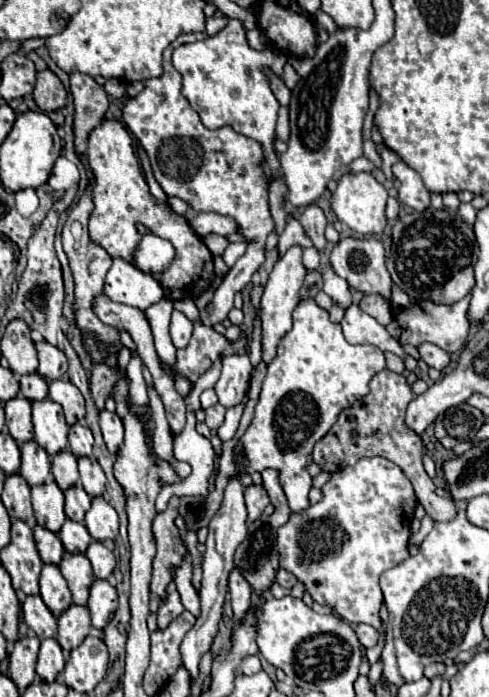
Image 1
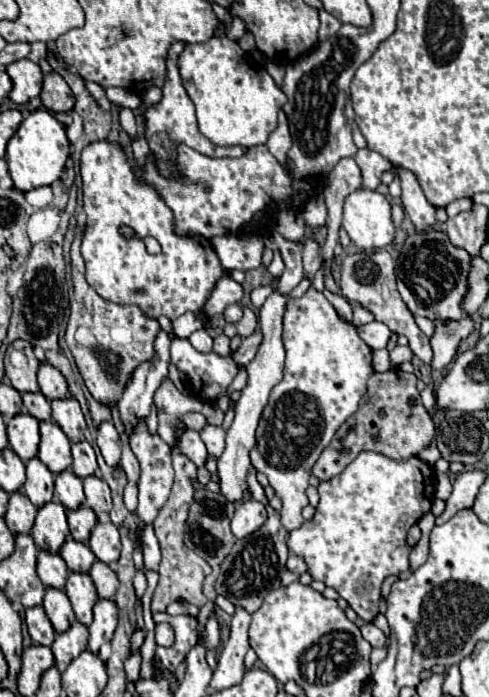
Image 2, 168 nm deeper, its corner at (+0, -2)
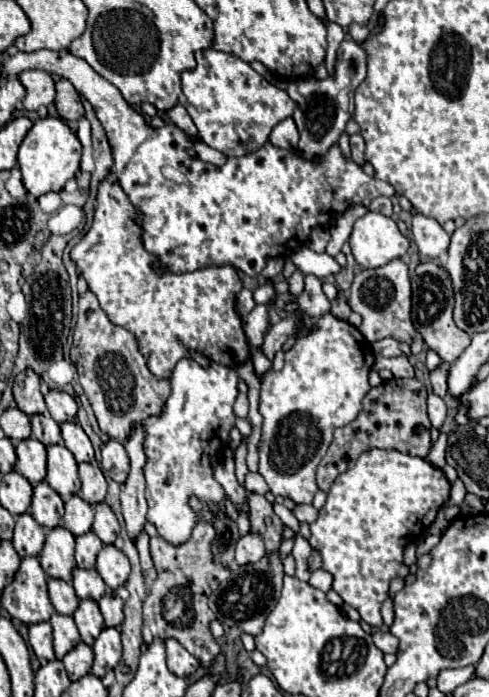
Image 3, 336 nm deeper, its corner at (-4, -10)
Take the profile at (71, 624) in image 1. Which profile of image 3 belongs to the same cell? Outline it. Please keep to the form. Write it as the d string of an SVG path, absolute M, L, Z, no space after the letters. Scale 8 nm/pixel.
M80 642L74 650L70 650L62 662L64 662L64 668L68 672L68 678L70 680L78 680L82 676L86 676L92 668L92 660L94 660L94 652L88 644Z

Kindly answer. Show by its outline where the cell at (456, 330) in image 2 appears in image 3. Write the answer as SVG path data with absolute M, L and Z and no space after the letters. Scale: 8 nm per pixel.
M440 362L432 372L430 372L430 382L432 382L432 390L438 396L444 396L448 390L448 364Z

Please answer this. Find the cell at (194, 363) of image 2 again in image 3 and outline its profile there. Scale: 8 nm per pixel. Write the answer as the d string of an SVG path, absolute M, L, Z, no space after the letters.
M180 358L172 370L172 396L168 398L164 412L158 418L146 418L144 426L146 426L146 500L148 500L148 520L156 526L158 534L162 538L166 538L172 544L182 544L188 536L190 530L194 528L194 522L198 520L198 516L194 514L194 510L190 510L186 506L186 498L190 494L198 496L204 502L204 516L208 522L212 522L212 514L208 512L208 502L218 502L224 508L224 490L222 486L218 486L218 482L212 478L212 466L210 466L210 458L214 454L220 454L226 448L226 440L228 440L228 432L236 422L236 416L232 412L232 404L238 396L238 374L234 366L224 366L218 362L210 360L210 366L204 368L198 362L194 362L192 358Z

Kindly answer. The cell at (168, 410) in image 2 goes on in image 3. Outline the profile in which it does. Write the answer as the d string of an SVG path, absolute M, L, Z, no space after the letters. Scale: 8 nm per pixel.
M90 290L80 294L70 358L78 370L80 384L92 404L100 428L114 440L124 442L126 430L130 430L134 422L160 416L172 394L170 380L160 380L150 372L148 358L140 352L136 336L126 328L112 324Z

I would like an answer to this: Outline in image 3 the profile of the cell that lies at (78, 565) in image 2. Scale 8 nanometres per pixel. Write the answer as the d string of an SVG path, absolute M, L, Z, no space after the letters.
M74 568L72 586L78 598L94 598L98 600L106 592L106 584L96 568Z

